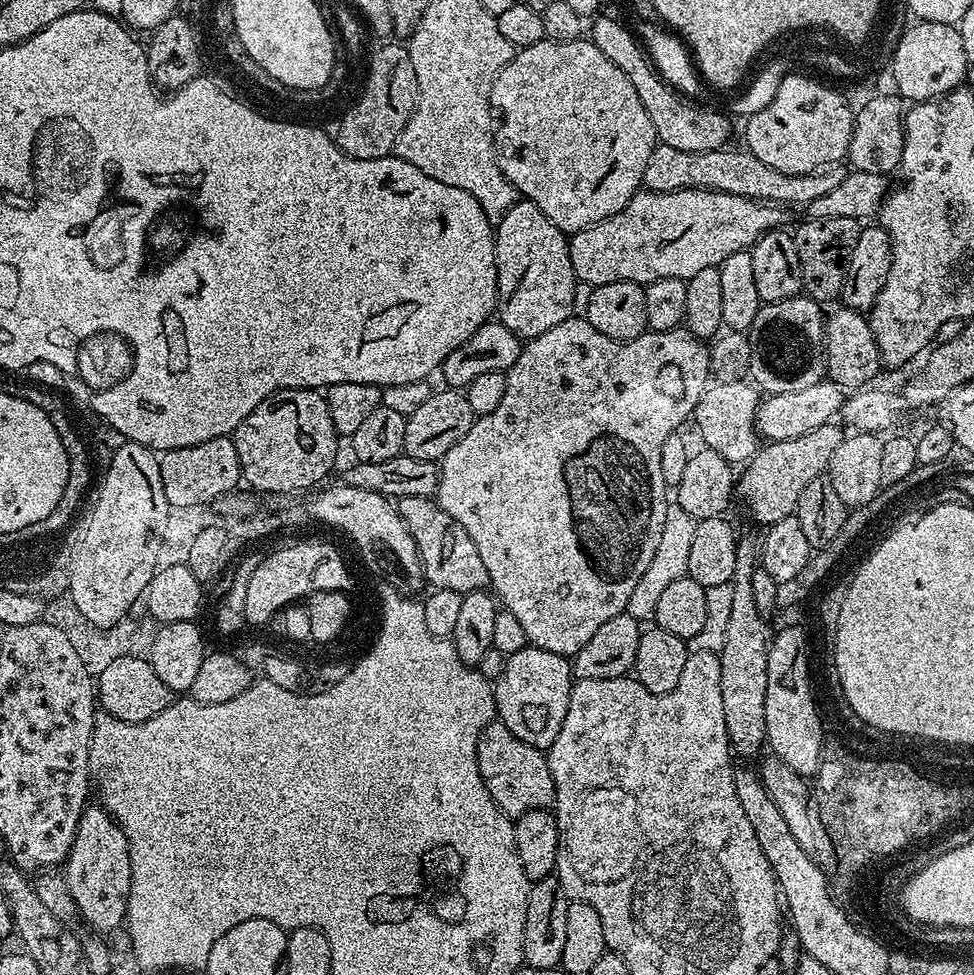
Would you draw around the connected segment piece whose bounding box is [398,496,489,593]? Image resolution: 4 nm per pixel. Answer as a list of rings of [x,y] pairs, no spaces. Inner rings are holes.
[[[402,496],[399,497],[398,507],[400,517],[406,522],[406,530],[414,538],[414,546],[420,555],[420,568],[424,571],[424,579],[432,588],[446,588],[455,592],[477,592],[489,587],[486,566],[482,562],[478,549],[474,547],[474,541],[470,539],[470,534],[442,510],[442,506],[437,504],[432,496]]]

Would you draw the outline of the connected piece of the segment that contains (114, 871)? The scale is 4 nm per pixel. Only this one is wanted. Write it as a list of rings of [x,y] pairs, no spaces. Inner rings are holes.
[[[103,806],[85,807],[78,830],[74,834],[72,852],[63,865],[64,880],[76,903],[79,919],[100,934],[112,932],[125,923],[130,894],[130,846],[123,829]]]

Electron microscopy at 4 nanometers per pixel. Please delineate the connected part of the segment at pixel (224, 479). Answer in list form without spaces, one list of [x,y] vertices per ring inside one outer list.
[[[215,436],[194,446],[169,448],[159,453],[162,490],[169,509],[196,508],[199,504],[211,505],[222,496],[237,491],[241,483],[240,459],[232,436]]]

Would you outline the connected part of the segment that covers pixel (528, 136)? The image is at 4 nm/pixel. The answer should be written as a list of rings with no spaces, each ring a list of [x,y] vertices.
[[[545,38],[536,44],[519,49],[512,60],[506,62],[502,70],[496,73],[490,89],[490,100],[499,112],[498,127],[494,132],[494,147],[496,161],[502,174],[523,199],[538,206],[538,210],[542,210],[542,214],[546,214],[546,218],[550,218],[550,222],[554,222],[554,226],[558,226],[565,234],[574,233],[580,228],[588,228],[591,224],[614,215],[628,205],[632,195],[641,187],[646,158],[650,158],[652,149],[658,143],[656,131],[654,126],[650,126],[650,117],[646,114],[646,109],[643,108],[630,78],[626,78],[626,74],[622,74],[622,70],[618,70],[618,66],[614,66],[614,62],[610,62],[610,58],[606,58],[606,54],[602,54],[602,50],[598,50],[598,46],[594,46],[591,39],[549,40]]]

